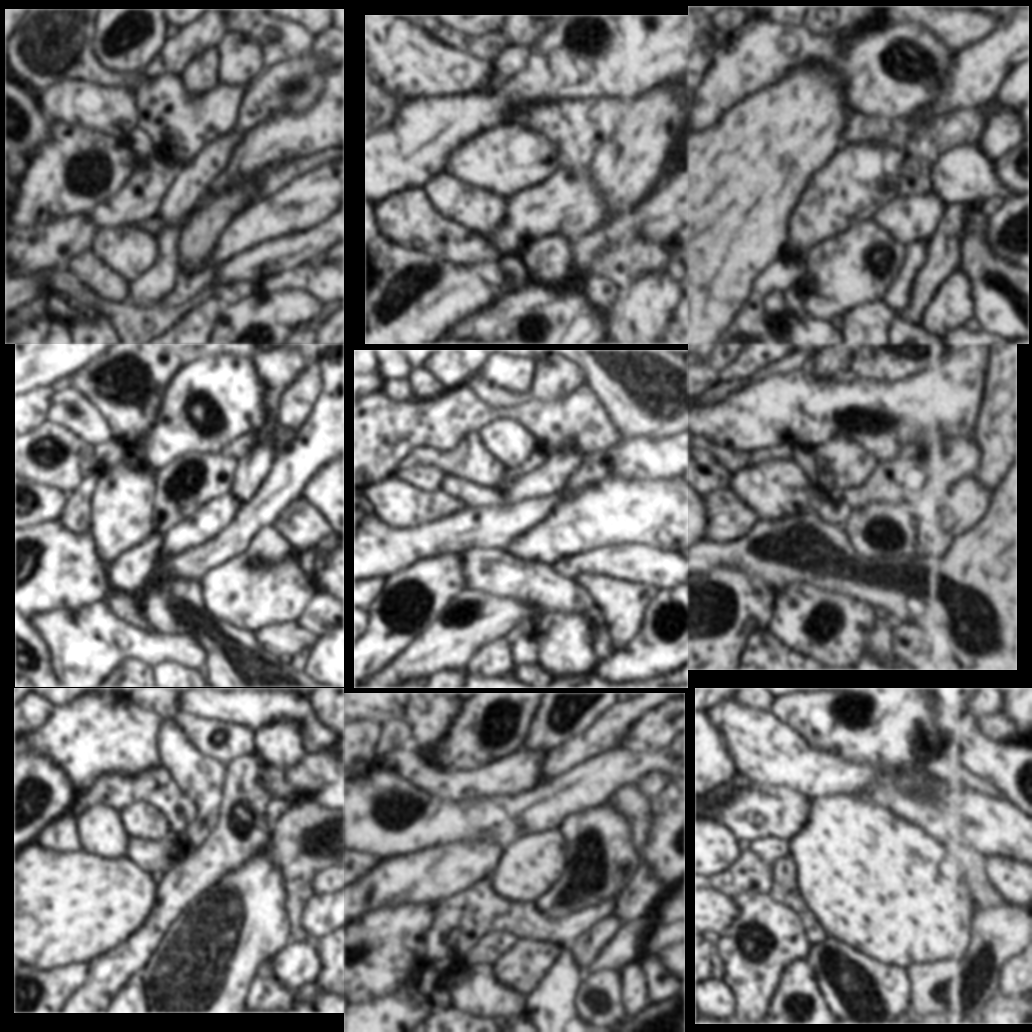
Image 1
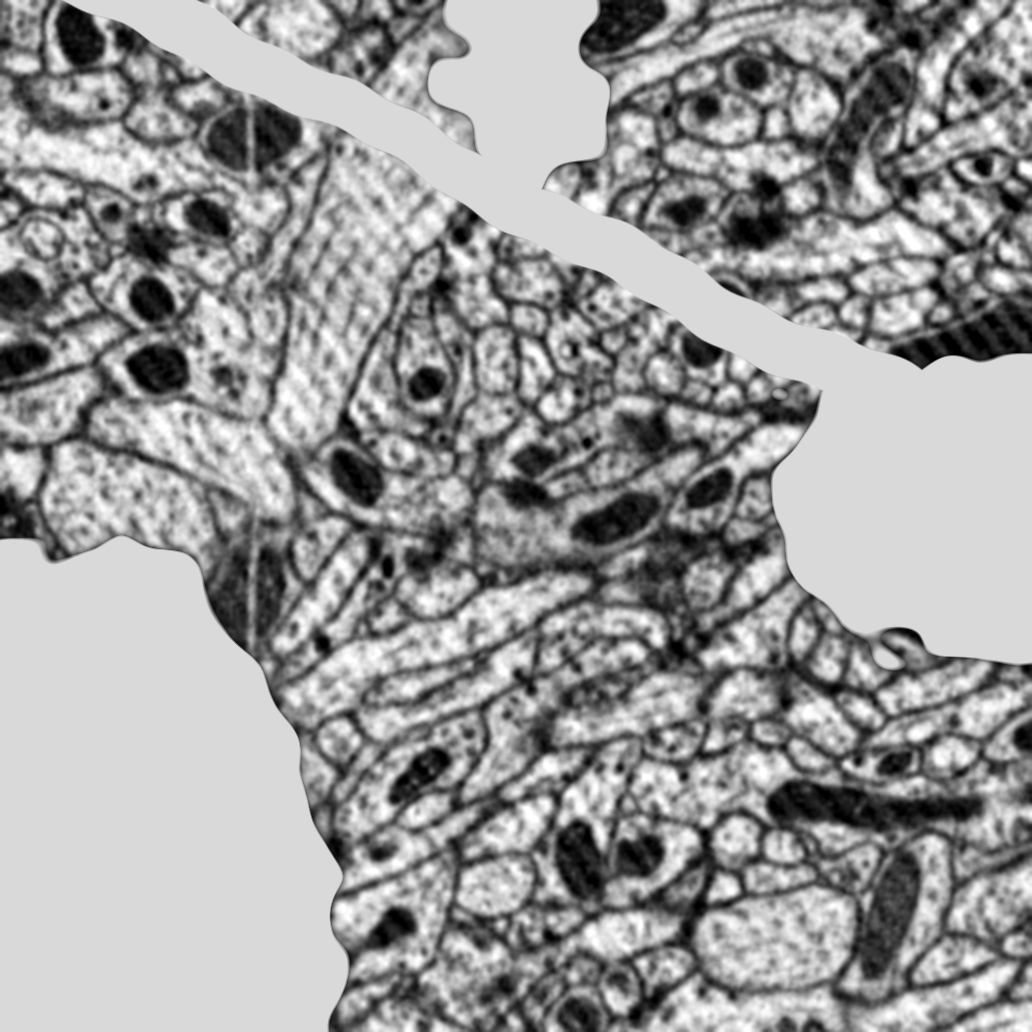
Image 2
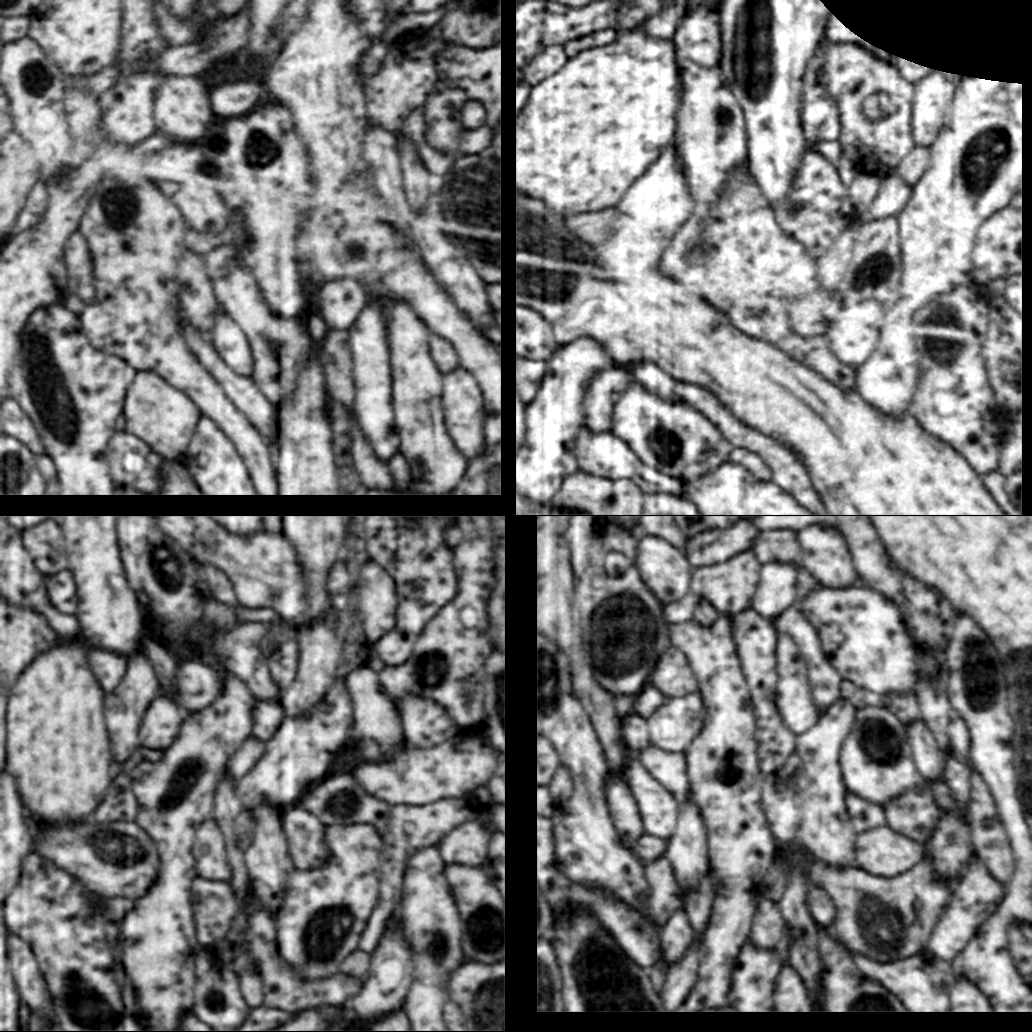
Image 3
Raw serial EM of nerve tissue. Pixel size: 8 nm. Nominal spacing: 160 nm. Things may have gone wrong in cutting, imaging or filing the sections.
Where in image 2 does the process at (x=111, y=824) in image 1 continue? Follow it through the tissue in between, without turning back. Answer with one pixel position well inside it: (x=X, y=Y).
(x=736, y=842)

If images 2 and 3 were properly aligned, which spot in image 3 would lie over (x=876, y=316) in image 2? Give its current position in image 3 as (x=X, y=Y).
(x=648, y=868)

